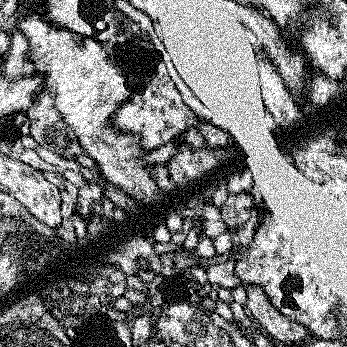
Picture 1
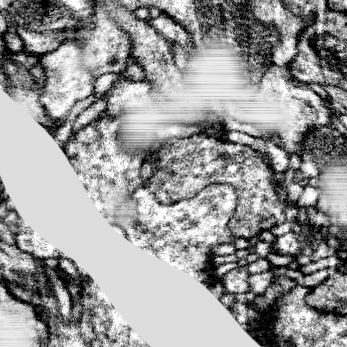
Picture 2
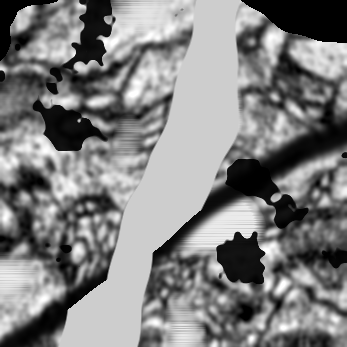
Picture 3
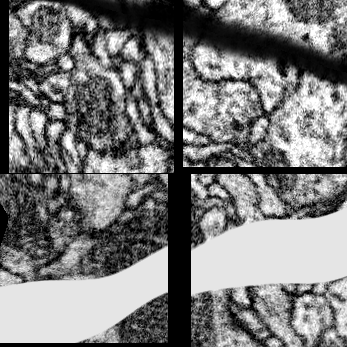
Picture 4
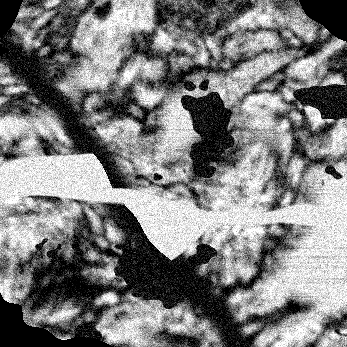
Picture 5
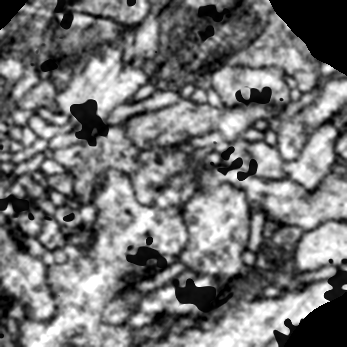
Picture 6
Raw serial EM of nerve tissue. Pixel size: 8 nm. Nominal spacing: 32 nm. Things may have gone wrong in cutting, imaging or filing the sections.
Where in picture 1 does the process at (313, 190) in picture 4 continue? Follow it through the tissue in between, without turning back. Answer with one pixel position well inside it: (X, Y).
(159, 111)

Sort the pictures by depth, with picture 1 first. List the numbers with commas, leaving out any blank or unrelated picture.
1, 6, 3, 5, 2, 4

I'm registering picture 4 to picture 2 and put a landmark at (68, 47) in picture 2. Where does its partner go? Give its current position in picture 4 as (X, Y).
(342, 335)

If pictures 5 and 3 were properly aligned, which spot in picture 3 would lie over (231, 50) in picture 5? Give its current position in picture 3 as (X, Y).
(339, 183)

